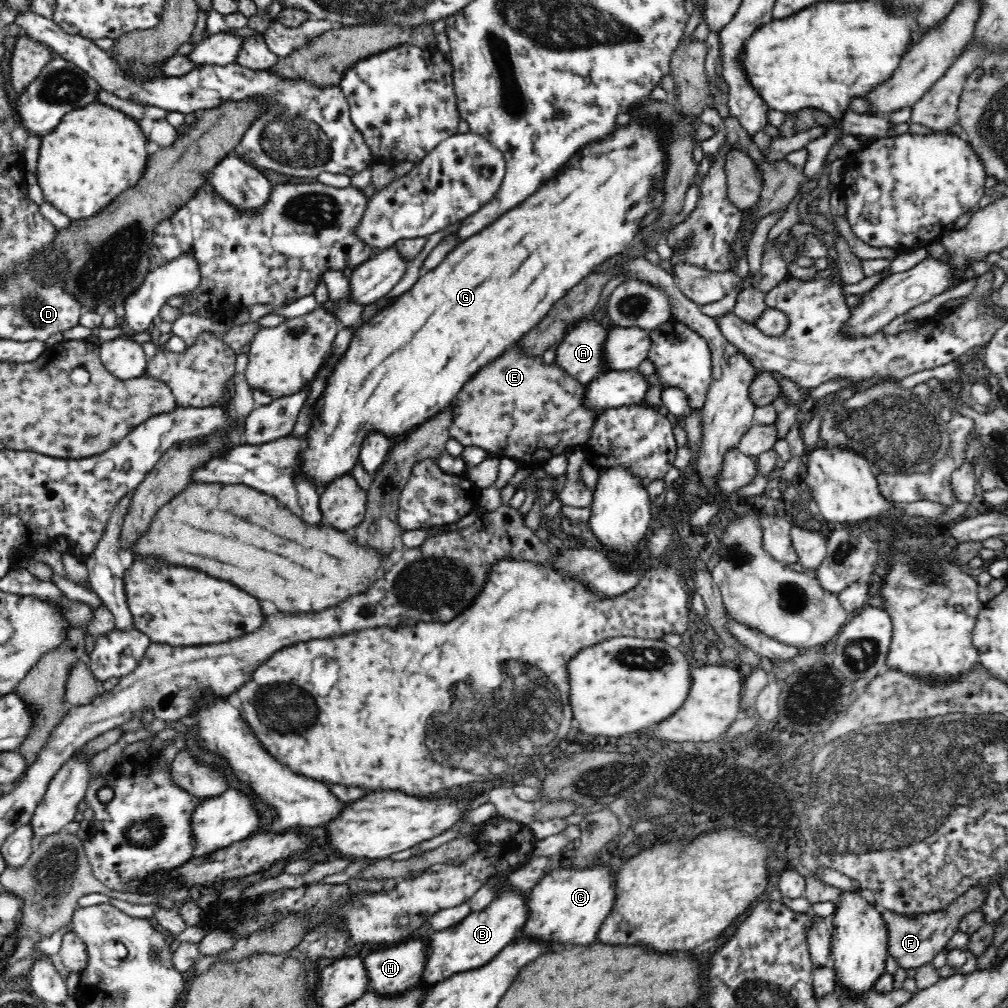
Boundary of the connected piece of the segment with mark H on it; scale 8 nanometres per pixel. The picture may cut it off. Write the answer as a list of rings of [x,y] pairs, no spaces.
[[[425,935],[409,937],[407,941],[394,946],[385,946],[367,954],[363,960],[366,963],[366,969],[370,973],[370,990],[380,993],[380,995],[398,994],[408,990],[411,986],[416,986],[422,981],[424,968],[430,957],[428,949],[429,938]]]

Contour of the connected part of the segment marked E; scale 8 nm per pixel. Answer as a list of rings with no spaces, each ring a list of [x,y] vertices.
[[[514,343],[471,376],[449,402],[449,434],[464,446],[480,446],[487,449],[491,456],[510,458],[519,468],[528,468],[531,472],[536,468],[544,469],[546,462],[554,456],[566,454],[590,440],[592,428],[605,410],[588,407],[586,394],[588,387],[572,378],[558,361],[544,363],[541,355],[528,355],[521,344]]]

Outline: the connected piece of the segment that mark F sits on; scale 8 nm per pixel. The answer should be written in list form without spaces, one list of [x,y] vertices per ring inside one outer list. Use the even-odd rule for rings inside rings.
[[[978,883],[968,887],[968,890],[954,898],[942,910],[907,915],[881,909],[889,934],[889,954],[895,958],[901,968],[906,970],[920,968],[922,964],[931,962],[938,952],[947,948],[948,942],[958,931],[958,922],[964,916],[980,911],[980,908],[986,904],[988,894],[990,894],[988,887],[984,883]]]

